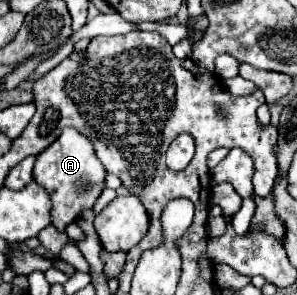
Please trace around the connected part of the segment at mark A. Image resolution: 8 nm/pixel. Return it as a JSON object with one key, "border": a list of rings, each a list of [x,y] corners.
{"border":[[[72,127],[64,129],[62,135],[36,157],[34,165],[34,181],[50,193],[52,199],[50,219],[52,225],[60,231],[64,231],[68,223],[74,223],[82,209],[94,205],[100,191],[104,189],[104,177],[106,171],[98,161],[98,157],[94,155],[92,143]]]}

